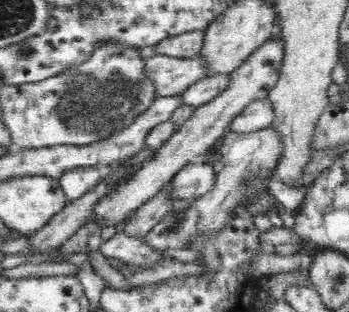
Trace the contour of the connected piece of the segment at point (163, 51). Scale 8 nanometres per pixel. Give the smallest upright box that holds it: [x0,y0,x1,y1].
[153,31,205,59]

